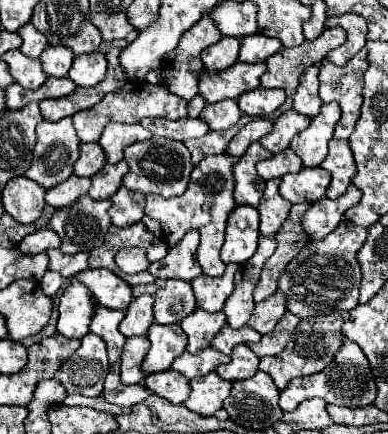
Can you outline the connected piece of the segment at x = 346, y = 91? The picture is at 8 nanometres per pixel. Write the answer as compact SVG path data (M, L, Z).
M367 48L355 54L345 66L337 66L329 60L319 68L319 98L323 102L337 102L343 110L341 120L335 126L335 138L349 138L363 104L363 74L367 70Z

